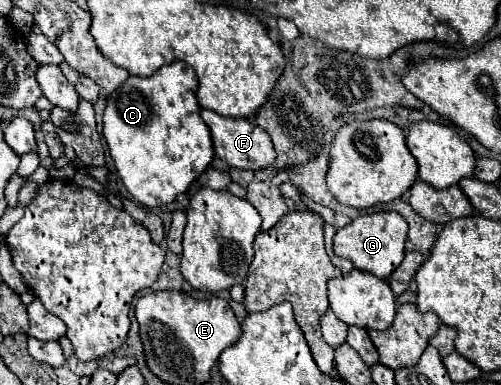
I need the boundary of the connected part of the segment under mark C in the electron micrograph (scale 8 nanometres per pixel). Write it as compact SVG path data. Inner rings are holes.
M175 61L163 65L151 77L131 75L119 89L115 89L107 97L107 109L103 115L103 135L107 139L111 157L115 161L117 173L127 187L127 191L145 207L159 207L171 203L179 193L185 193L189 185L205 173L215 151L209 127L201 121L201 107L197 101L197 75L195 71L183 63Z

